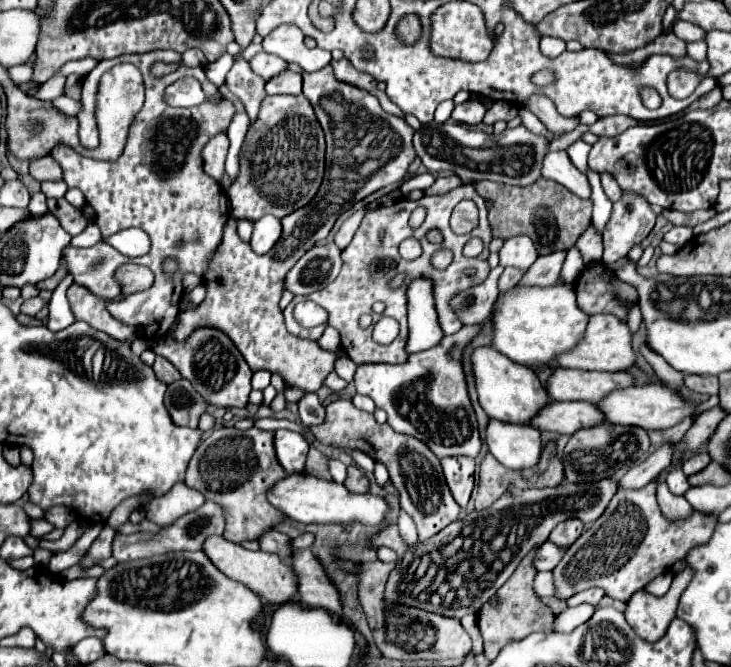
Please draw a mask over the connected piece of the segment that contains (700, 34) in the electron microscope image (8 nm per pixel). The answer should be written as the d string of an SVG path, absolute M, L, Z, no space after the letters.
M678 21L674 31L676 31L676 37L680 37L686 43L694 43L694 41L704 41L706 39L706 31L702 27L696 27L694 23Z

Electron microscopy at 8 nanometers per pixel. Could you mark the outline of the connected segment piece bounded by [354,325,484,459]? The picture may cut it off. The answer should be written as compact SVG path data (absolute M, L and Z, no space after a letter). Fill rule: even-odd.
M464 325L458 333L444 337L436 347L410 355L402 365L362 363L356 369L354 383L358 393L374 399L378 409L388 413L394 431L424 441L434 455L476 457L482 447L476 413L468 395L462 351L482 331L484 325Z

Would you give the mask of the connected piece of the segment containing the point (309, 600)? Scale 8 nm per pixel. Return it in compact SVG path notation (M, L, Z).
M300 549L294 553L292 567L298 573L298 595L300 603L308 607L320 607L330 613L342 615L342 601L336 583L328 577L324 565L312 555L310 549Z

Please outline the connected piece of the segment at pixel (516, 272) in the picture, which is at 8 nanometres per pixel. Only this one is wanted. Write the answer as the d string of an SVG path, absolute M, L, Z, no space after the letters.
M506 267L504 269L504 273L502 273L502 277L500 277L500 293L506 293L506 291L510 291L512 287L516 287L518 285L518 281L522 279L522 271L520 269L514 269L514 267Z

